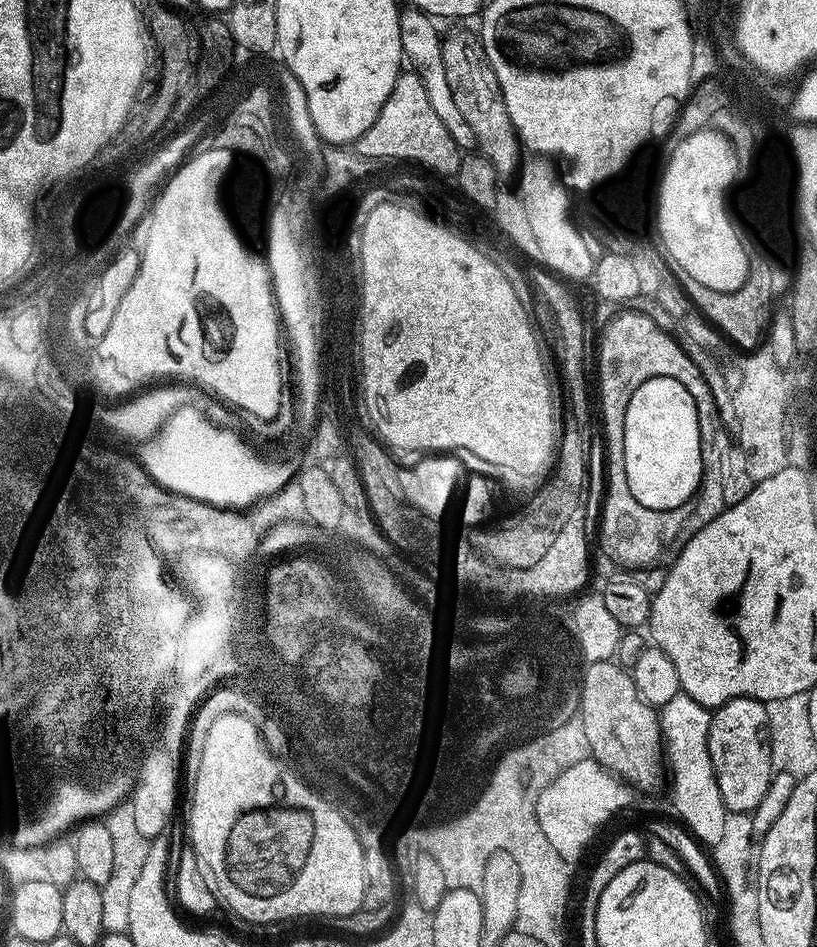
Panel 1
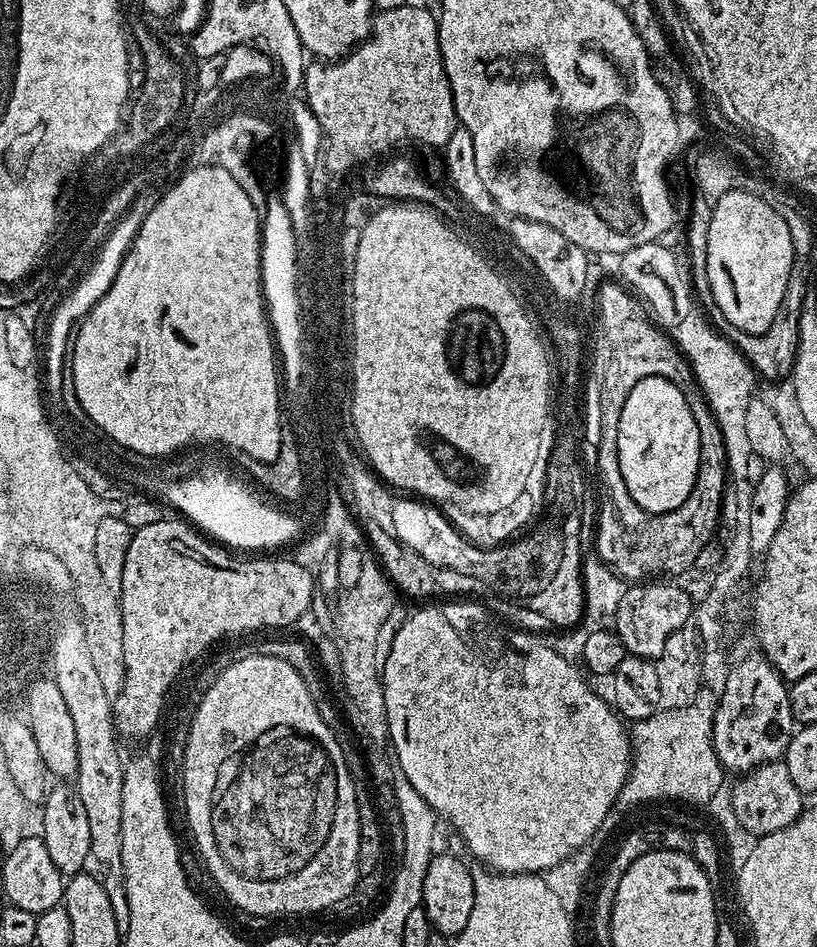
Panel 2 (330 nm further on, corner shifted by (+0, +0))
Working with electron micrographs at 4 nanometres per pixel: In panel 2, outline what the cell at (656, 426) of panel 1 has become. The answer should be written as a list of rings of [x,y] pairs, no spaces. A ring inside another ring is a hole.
[[[647,376],[639,380],[630,390],[620,411],[616,445],[618,466],[622,470],[626,490],[643,512],[673,512],[682,506],[682,502],[686,502],[698,474],[700,443],[694,414],[690,414],[690,406],[686,406],[686,398],[678,386],[661,376]]]

